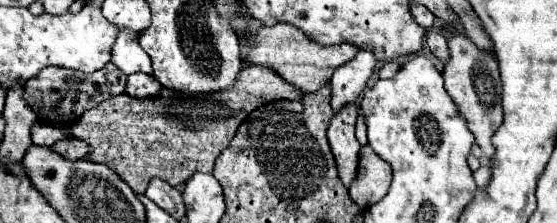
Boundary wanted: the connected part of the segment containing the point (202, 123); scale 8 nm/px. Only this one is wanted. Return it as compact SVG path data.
M252 65L252 67L244 67L238 73L238 79L236 79L236 83L232 83L232 87L214 91L214 93L182 97L182 93L164 87L160 91L160 95L156 95L154 99L134 99L126 93L114 95L114 97L102 101L98 107L88 109L82 117L78 117L74 121L74 125L70 127L70 135L88 143L88 147L90 147L88 159L90 161L106 163L106 167L110 167L114 173L118 173L132 187L132 191L136 195L142 195L152 177L160 177L176 187L176 185L188 181L198 171L212 173L216 157L230 145L232 137L236 135L238 125L246 119L246 115L250 111L254 111L258 105L268 103L268 101L298 99L300 95L302 95L302 91L284 83L284 79L280 79L274 71Z

